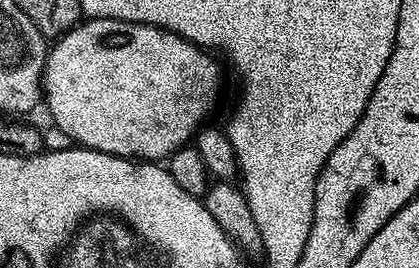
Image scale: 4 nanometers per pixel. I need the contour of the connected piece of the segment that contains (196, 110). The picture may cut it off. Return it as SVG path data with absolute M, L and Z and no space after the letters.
M88 19L75 24L64 35L58 36L50 44L47 52L47 64L43 70L43 98L45 108L51 114L51 119L68 135L68 140L74 141L78 146L90 147L93 151L104 151L110 155L120 155L123 159L136 161L163 161L172 155L178 147L188 146L194 140L196 131L199 130L203 119L215 107L215 98L219 95L219 63L212 52L190 43L177 33L166 31L153 25L144 23L130 23L120 19Z

